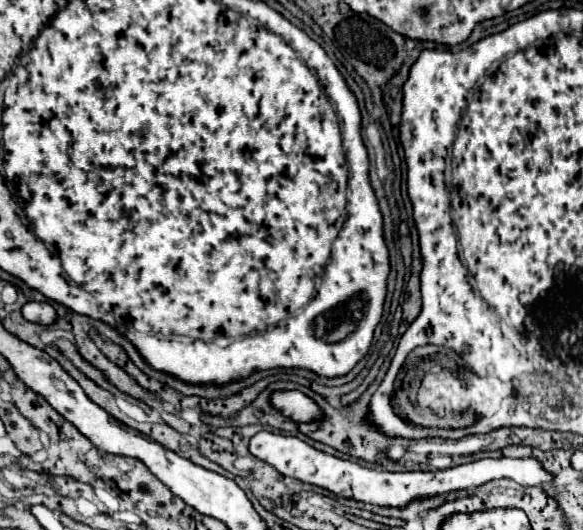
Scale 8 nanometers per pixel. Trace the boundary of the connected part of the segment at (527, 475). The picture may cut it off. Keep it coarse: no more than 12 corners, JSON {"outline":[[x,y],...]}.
{"outline":[[261,431],[249,451],[337,497],[405,507],[509,477],[553,483],[535,457],[441,471],[377,471]]}

